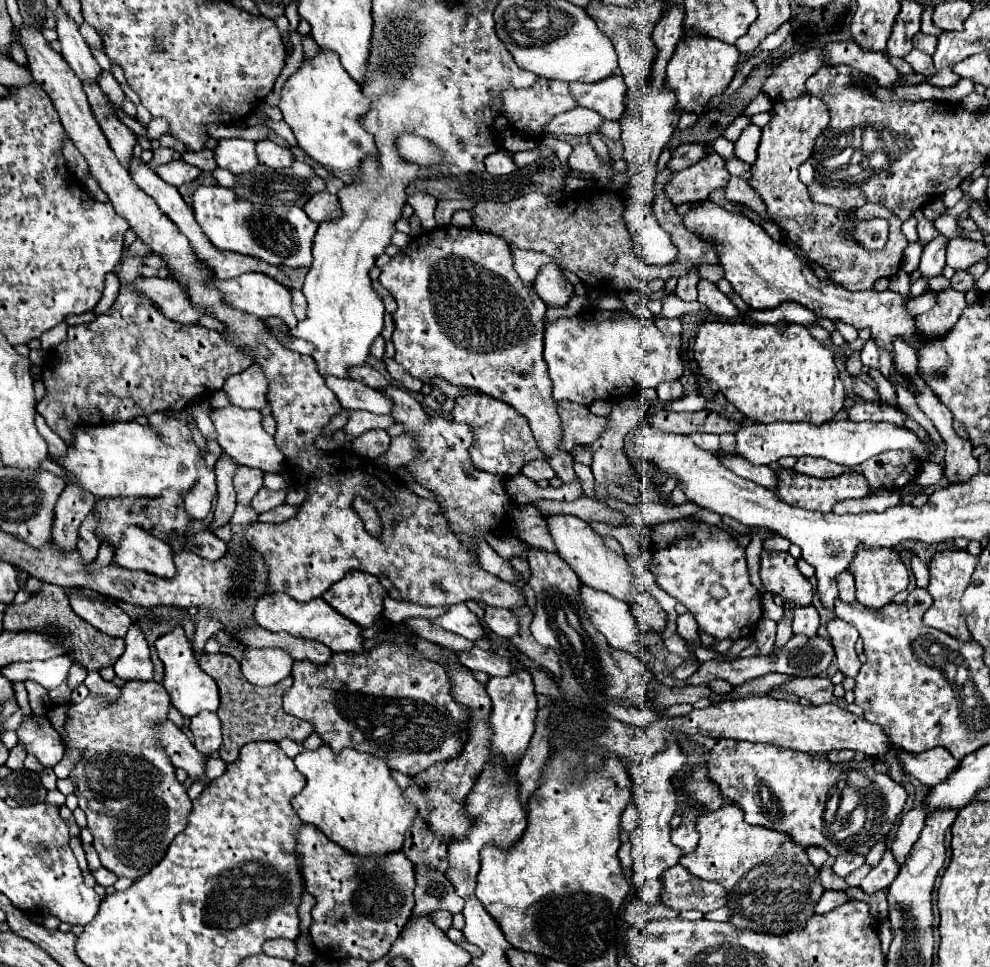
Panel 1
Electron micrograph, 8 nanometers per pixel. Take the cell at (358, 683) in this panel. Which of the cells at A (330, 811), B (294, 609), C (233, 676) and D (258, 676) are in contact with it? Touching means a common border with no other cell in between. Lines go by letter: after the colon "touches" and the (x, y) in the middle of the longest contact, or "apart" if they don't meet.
A: touches (359, 752)
B: touches (349, 651)
C: touches (292, 714)
D: touches (291, 669)

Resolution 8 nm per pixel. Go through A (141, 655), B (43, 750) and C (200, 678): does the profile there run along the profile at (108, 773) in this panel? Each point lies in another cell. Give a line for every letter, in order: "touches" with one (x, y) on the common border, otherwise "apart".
A: touches (139, 680)
B: touches (56, 731)
C: touches (167, 692)

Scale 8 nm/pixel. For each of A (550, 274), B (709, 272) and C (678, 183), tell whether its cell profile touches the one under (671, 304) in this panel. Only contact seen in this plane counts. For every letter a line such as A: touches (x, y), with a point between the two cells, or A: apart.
A: apart
B: apart
C: apart

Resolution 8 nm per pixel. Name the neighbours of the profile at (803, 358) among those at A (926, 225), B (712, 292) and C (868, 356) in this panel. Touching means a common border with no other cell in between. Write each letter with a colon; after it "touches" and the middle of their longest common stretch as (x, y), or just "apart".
A: apart
B: touches (727, 320)
C: apart

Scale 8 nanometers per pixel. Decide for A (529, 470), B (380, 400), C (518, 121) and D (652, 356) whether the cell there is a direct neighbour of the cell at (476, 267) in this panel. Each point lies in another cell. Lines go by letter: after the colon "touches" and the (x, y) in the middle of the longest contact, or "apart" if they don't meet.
A: touches (551, 467)
B: apart
C: apart
D: touches (546, 364)

